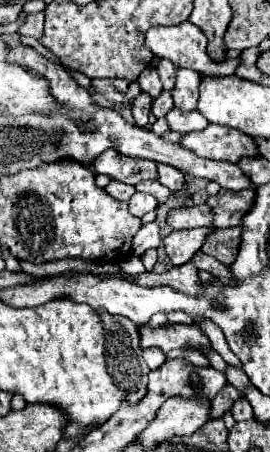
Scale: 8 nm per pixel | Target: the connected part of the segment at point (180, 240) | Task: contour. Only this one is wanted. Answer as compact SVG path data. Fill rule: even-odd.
M188 229L188 231L172 231L168 237L164 237L164 249L166 255L174 265L184 265L190 261L190 257L204 245L204 237L212 229Z

